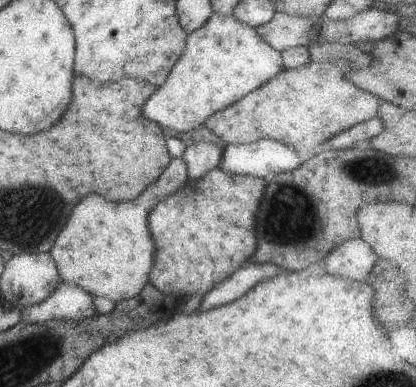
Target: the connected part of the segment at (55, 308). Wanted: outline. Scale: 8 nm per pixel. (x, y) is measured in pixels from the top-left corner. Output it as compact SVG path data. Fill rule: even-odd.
M61 282L55 291L42 302L19 311L21 320L27 323L46 323L47 320L63 320L79 323L97 314L92 295L73 284Z

